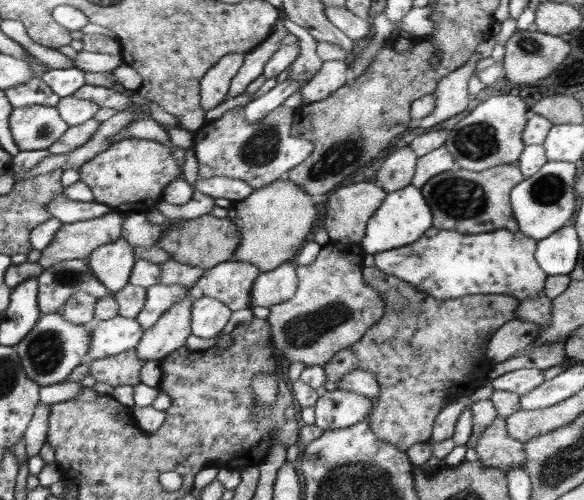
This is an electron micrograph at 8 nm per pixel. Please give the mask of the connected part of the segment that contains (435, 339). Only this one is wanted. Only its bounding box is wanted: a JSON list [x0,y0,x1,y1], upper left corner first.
[324,265,521,451]

